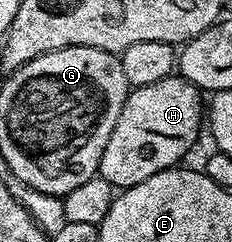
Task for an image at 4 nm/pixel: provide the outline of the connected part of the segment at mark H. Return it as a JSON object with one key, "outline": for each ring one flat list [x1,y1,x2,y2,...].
{"outline":[[172,73,153,85,134,88,121,109,121,117,117,117,117,125,113,125,105,153,101,153,98,178,109,181,116,189,126,189,139,186,141,181,156,178,162,171,172,170,176,165,182,164,179,162,190,153,191,146,199,139,199,126,204,126,204,123,204,96,188,79]]}

